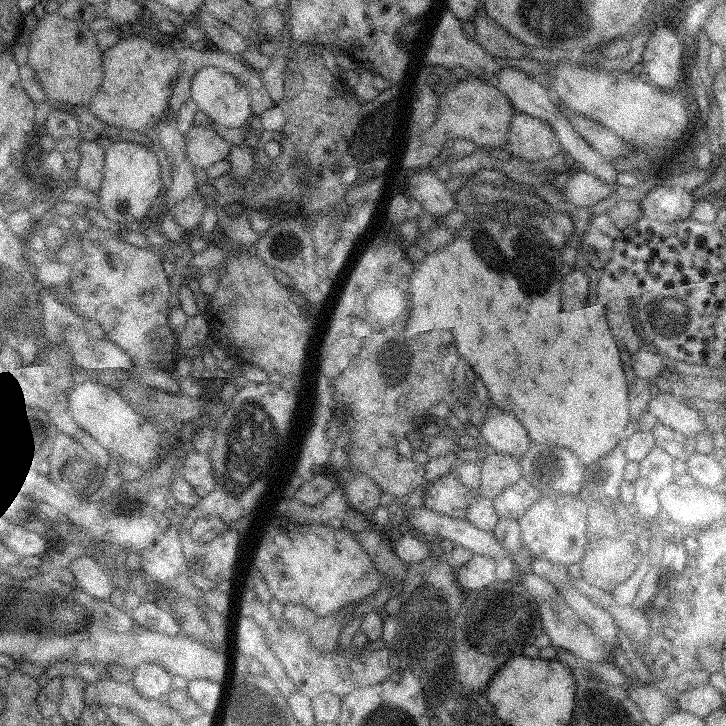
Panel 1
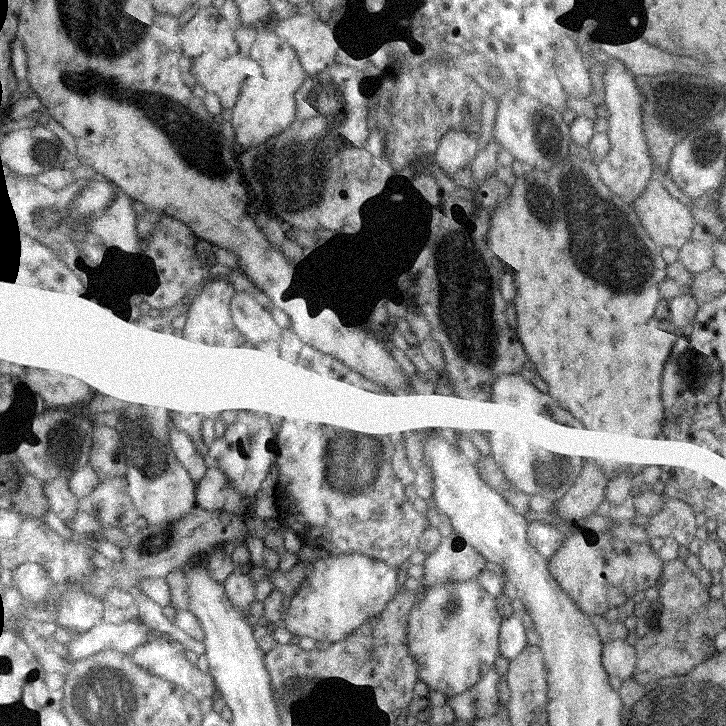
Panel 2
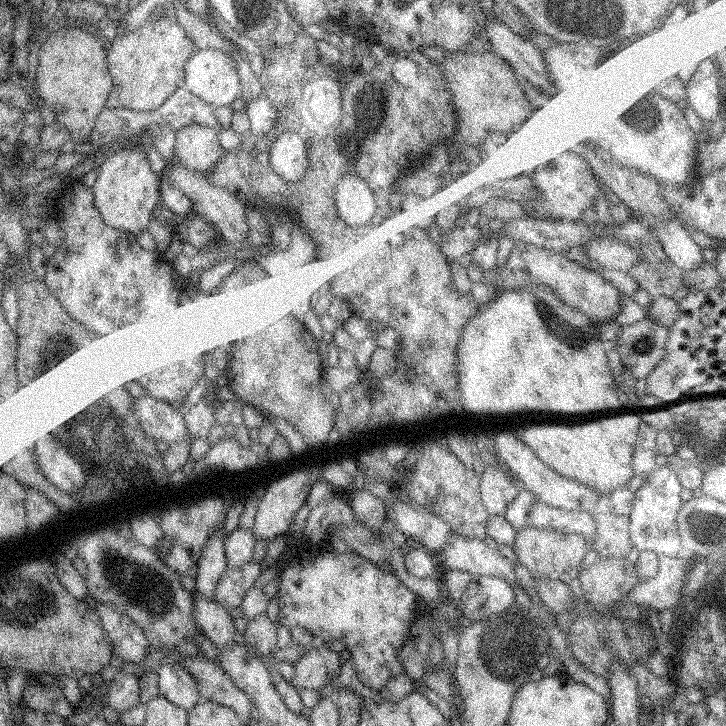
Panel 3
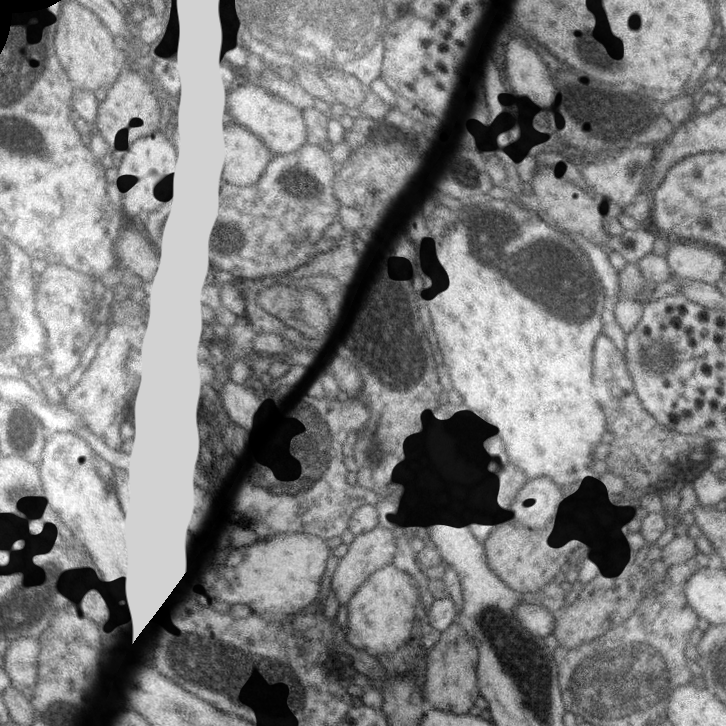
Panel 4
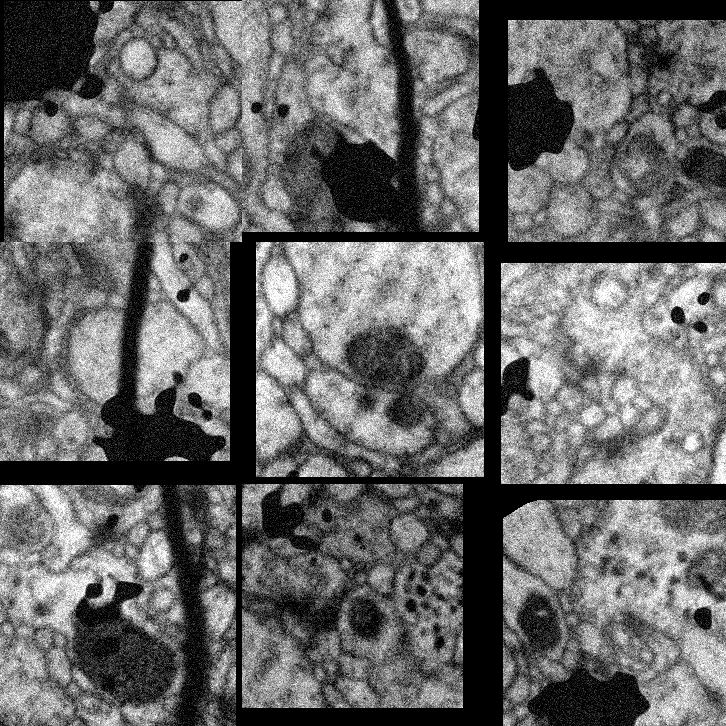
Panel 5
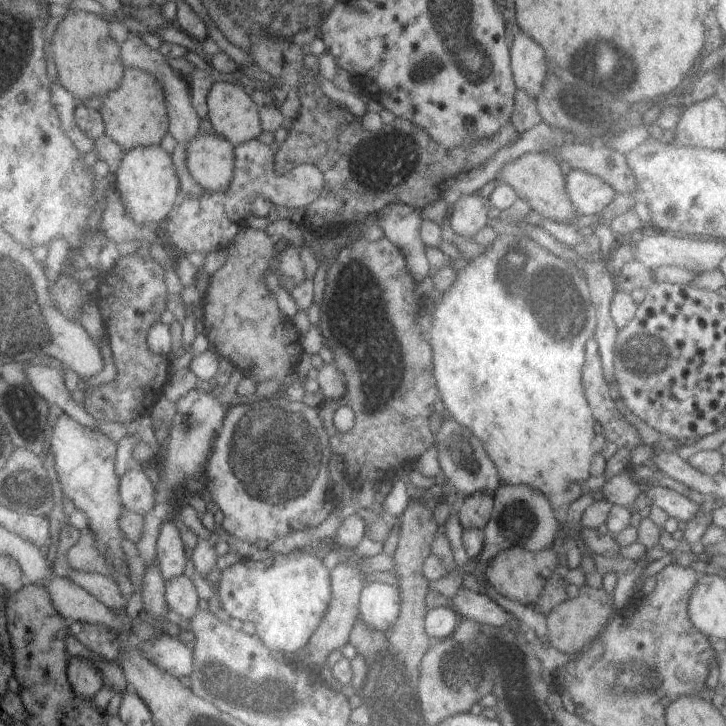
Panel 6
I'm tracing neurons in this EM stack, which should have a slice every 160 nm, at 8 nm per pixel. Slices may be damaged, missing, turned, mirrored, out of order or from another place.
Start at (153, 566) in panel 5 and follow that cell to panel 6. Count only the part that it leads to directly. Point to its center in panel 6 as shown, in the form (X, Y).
(137, 491)

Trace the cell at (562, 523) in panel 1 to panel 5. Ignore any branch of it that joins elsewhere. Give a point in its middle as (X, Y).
(515, 186)

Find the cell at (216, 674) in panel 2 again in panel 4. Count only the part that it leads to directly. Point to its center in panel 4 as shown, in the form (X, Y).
(81, 486)

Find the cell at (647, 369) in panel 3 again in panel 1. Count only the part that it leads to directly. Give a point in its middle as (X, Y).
(574, 291)

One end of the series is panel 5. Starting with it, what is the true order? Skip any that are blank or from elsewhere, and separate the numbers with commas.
5, 3, 1, 6, 4, 2

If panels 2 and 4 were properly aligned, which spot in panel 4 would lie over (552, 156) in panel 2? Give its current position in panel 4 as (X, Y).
(466, 175)

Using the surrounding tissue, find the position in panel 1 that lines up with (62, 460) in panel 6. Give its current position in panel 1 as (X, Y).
(118, 446)

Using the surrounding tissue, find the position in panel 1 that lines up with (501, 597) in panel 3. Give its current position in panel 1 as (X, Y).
(495, 583)

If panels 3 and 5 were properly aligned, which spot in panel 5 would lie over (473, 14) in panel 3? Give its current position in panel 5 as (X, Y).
(273, 356)

